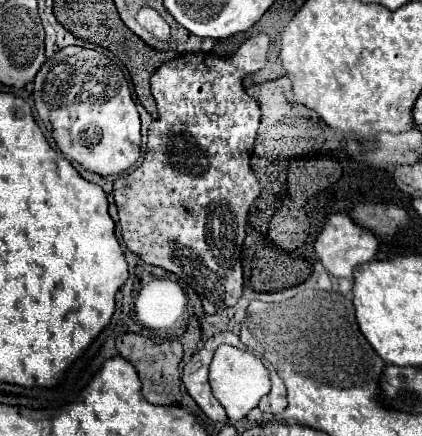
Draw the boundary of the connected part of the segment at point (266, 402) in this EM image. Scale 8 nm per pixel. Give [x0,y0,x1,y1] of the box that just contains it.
[258,362,286,414]

